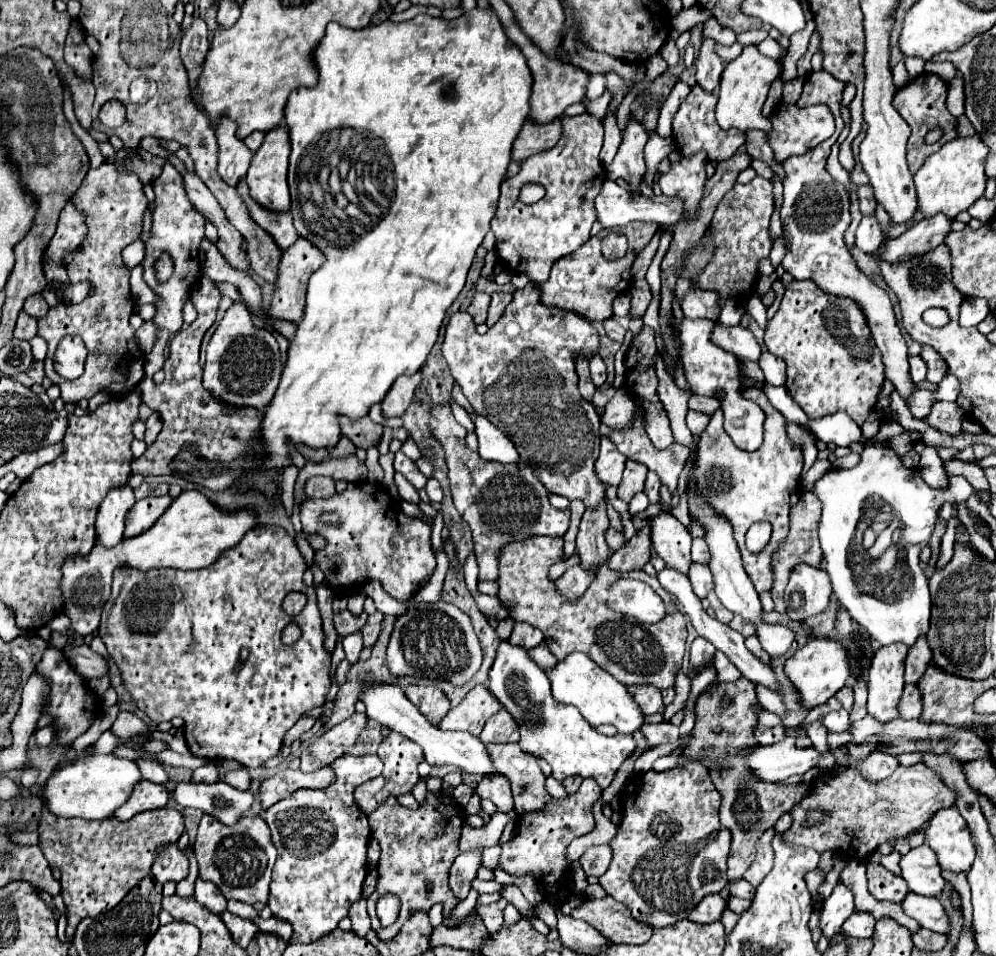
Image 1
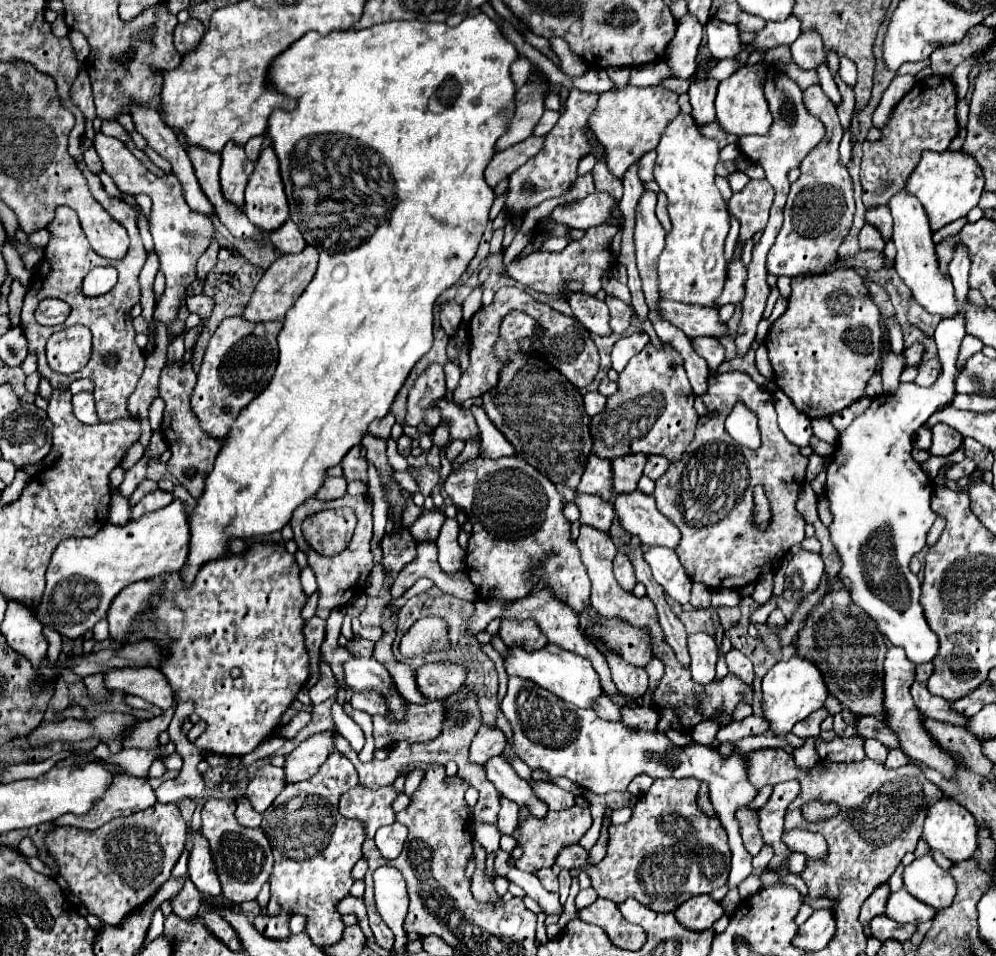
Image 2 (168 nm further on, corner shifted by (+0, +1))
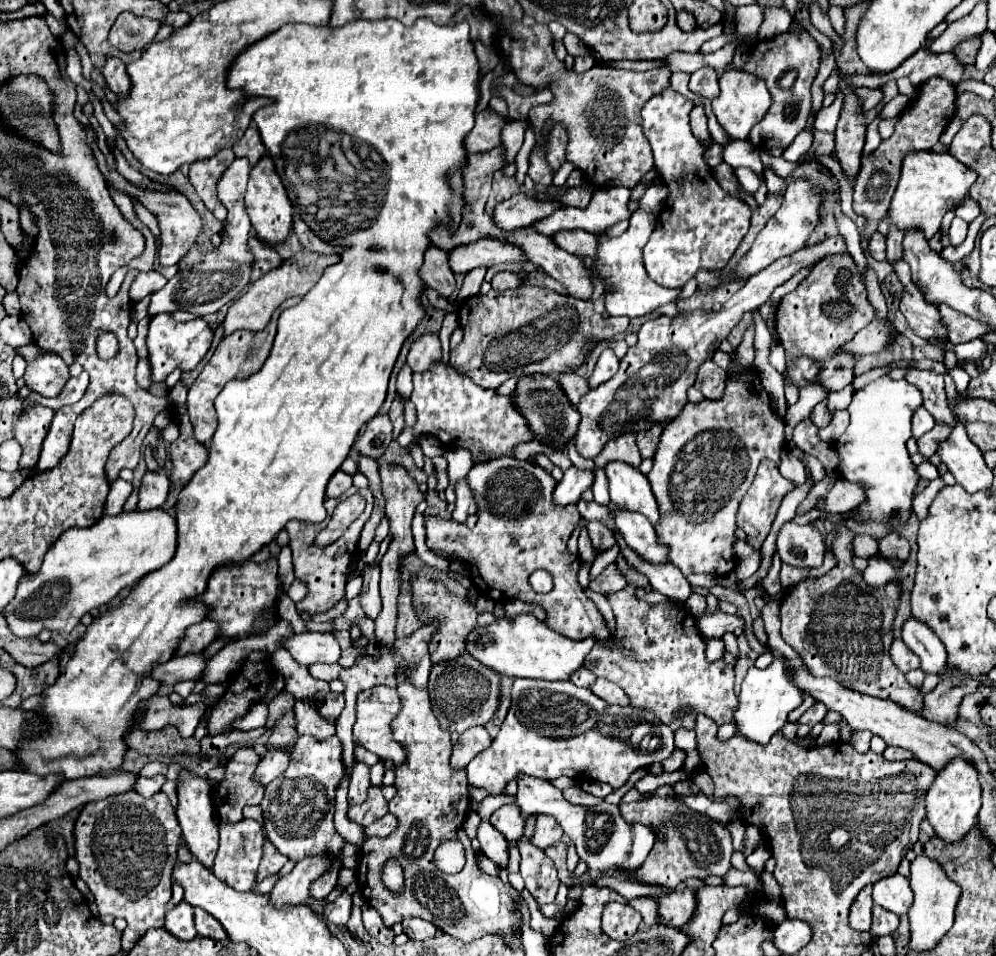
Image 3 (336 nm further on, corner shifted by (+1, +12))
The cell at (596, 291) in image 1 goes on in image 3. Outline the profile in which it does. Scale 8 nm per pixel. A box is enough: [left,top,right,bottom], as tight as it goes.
[448,239,528,273]

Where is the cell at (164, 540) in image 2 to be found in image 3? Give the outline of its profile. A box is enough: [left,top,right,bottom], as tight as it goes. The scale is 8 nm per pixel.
[2,507,176,637]

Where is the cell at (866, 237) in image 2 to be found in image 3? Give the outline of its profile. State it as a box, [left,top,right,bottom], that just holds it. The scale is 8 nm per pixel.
[868,231,886,261]

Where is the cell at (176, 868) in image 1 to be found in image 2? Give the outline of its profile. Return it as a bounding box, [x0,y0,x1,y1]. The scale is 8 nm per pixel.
[173,878,201,920]

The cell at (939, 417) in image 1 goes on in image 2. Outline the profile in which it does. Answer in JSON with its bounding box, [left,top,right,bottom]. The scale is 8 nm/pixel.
[929,424,963,456]

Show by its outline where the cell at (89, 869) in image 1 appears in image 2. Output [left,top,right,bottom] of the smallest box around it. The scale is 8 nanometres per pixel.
[45,804,187,926]

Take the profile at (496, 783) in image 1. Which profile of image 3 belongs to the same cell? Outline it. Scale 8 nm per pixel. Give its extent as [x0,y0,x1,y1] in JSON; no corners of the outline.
[490,803,524,843]

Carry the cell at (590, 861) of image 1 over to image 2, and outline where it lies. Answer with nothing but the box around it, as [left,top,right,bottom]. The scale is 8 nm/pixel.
[555,844,587,870]

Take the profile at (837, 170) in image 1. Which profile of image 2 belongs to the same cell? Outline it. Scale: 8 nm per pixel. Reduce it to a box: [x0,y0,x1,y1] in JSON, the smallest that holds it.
[839,128,851,166]

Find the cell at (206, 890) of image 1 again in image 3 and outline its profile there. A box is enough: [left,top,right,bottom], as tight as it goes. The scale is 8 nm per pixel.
[176,771,218,869]

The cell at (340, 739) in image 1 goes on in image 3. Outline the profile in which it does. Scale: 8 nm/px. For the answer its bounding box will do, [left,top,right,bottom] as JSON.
[254,749,292,785]

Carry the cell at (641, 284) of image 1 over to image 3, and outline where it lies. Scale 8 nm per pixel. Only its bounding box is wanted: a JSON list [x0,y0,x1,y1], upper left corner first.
[450,287,630,389]

